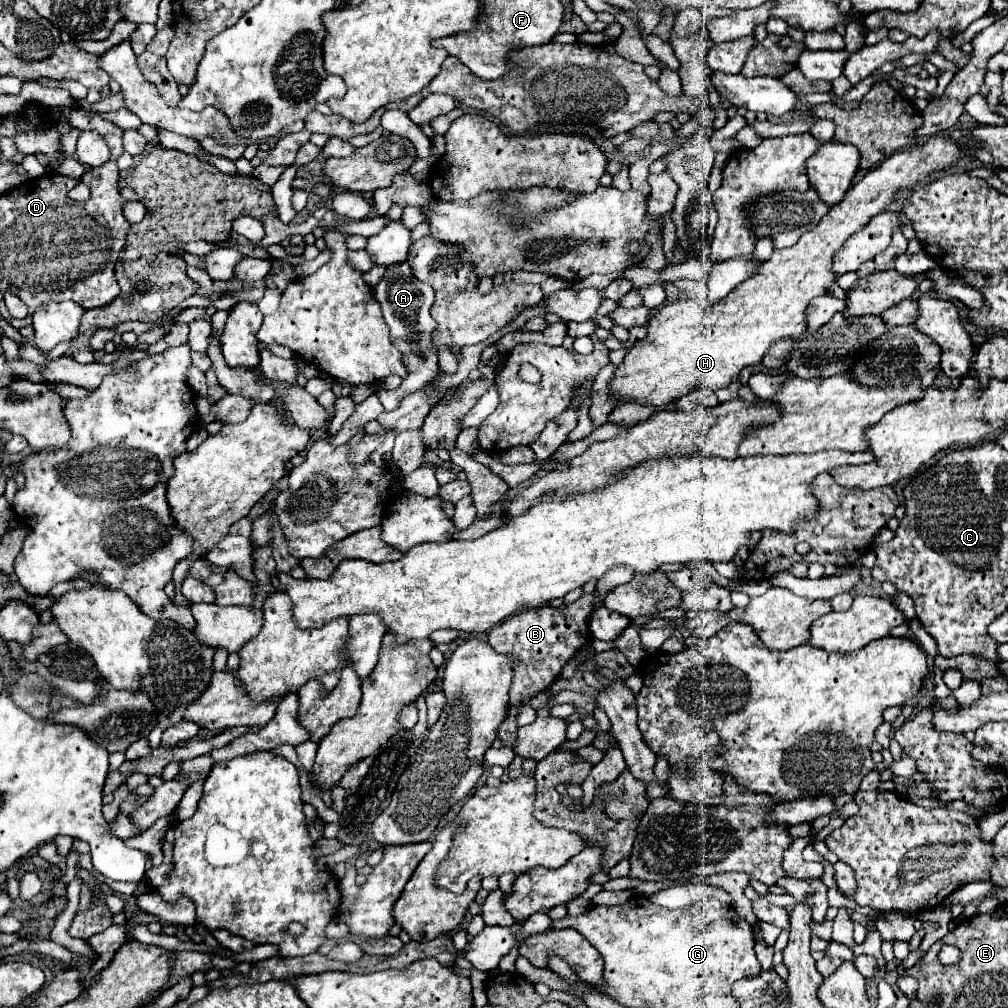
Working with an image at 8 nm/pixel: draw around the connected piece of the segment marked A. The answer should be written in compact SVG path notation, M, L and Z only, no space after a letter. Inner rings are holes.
M404 260L400 264L386 268L382 280L374 286L374 296L382 306L382 314L384 314L386 324L390 326L392 340L404 352L404 364L408 366L408 372L410 372L408 378L404 378L404 382L400 384L400 388L378 390L380 402L384 410L388 412L388 410L396 410L396 406L400 406L400 402L406 396L422 390L438 374L438 358L436 354L428 350L428 334L432 334L432 328L436 328L436 322L432 322L432 316L430 316L430 306L434 302L434 290L432 286L414 278L410 264Z

